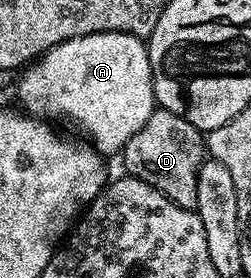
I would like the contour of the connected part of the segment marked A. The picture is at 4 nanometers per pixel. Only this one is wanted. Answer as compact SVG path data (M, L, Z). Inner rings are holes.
M123 31L81 35L48 49L17 76L17 87L25 114L43 121L71 119L103 157L117 156L156 110L147 44Z

